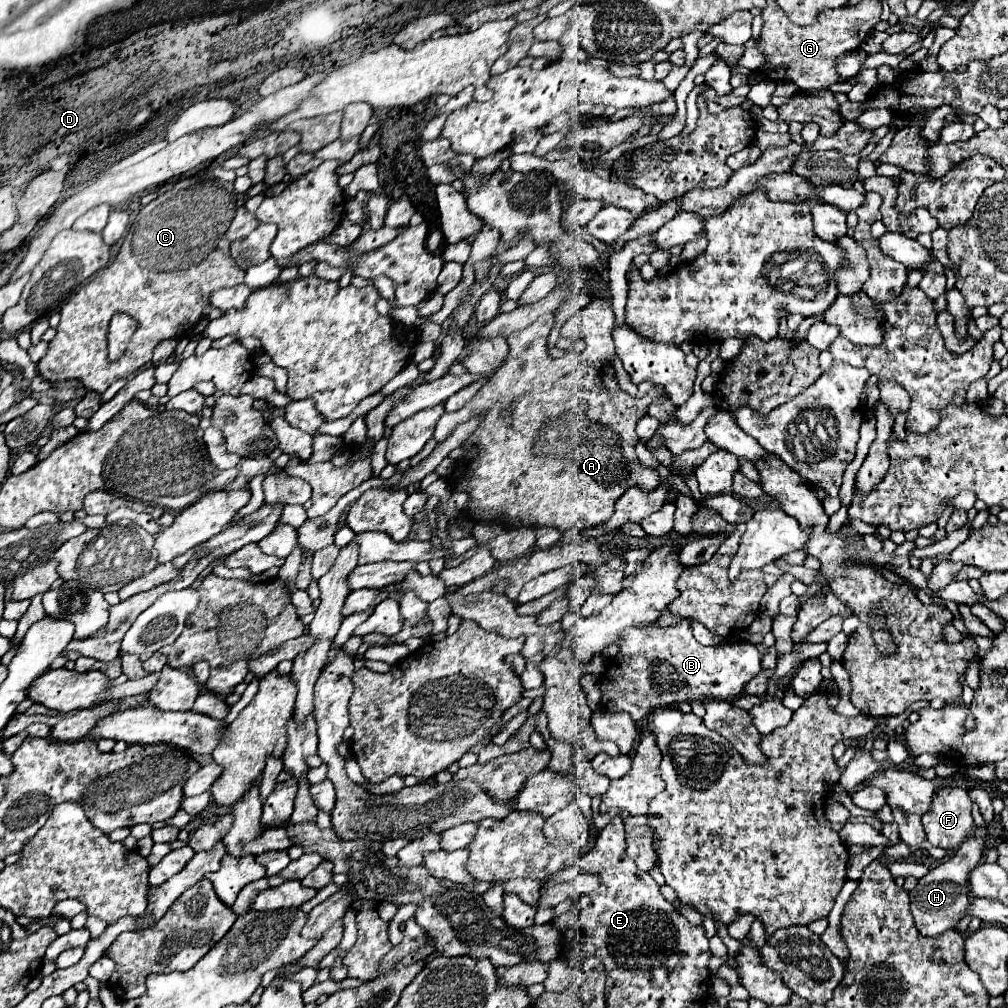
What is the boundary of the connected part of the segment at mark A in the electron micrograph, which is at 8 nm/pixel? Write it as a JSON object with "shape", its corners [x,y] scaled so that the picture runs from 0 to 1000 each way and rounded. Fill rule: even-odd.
{"shape":[[[589,296],[587,300],[587,312],[583,312],[583,306],[581,310],[577,310],[581,313],[581,327],[579,327],[579,339],[581,339],[581,345],[577,349],[567,349],[563,353],[558,353],[558,355],[546,355],[544,353],[544,345],[542,345],[542,335],[544,335],[544,323],[538,323],[536,319],[544,319],[544,313],[536,313],[528,323],[516,327],[516,329],[510,329],[506,331],[502,337],[506,341],[506,353],[504,353],[504,359],[490,371],[486,373],[486,377],[482,379],[482,383],[478,383],[478,387],[474,387],[474,391],[454,409],[448,409],[448,411],[440,411],[435,421],[433,421],[433,429],[431,429],[431,437],[433,438],[438,438],[442,437],[450,427],[452,423],[464,419],[466,415],[470,415],[472,411],[478,413],[474,425],[462,435],[462,440],[458,440],[460,444],[460,452],[450,460],[450,472],[446,474],[448,482],[456,482],[464,492],[464,512],[472,518],[496,518],[496,520],[508,520],[508,522],[526,522],[526,524],[532,524],[532,522],[550,522],[554,524],[556,528],[562,528],[562,526],[583,526],[583,524],[591,524],[595,520],[599,520],[601,516],[605,516],[605,512],[609,510],[609,500],[611,496],[627,482],[635,482],[637,486],[649,486],[653,480],[655,480],[655,470],[649,462],[639,462],[633,452],[631,452],[631,438],[633,438],[633,433],[631,433],[631,421],[635,415],[639,415],[643,411],[643,405],[645,401],[655,401],[657,397],[661,397],[661,389],[657,383],[649,383],[639,395],[629,395],[625,391],[621,391],[613,379],[611,379],[611,373],[609,373],[609,363],[607,359],[611,357],[611,351],[609,351],[609,341],[607,341],[607,335],[605,335],[605,327],[609,325],[609,310],[607,310],[607,298],[605,296]],[[504,403],[510,403],[508,411],[504,413],[498,413],[498,409],[504,405]]]}

